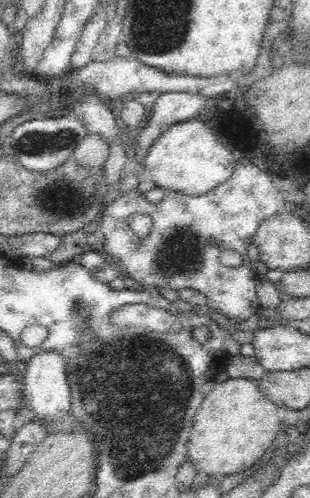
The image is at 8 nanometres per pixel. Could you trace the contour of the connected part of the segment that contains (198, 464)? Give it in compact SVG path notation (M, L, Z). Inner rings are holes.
M228 378L222 383L213 383L212 387L193 418L194 426L190 430L186 459L196 467L196 470L205 472L212 479L220 479L236 472L248 473L257 466L258 460L270 448L276 434L283 430L276 416L278 406L270 402L260 391L257 381L251 378Z

